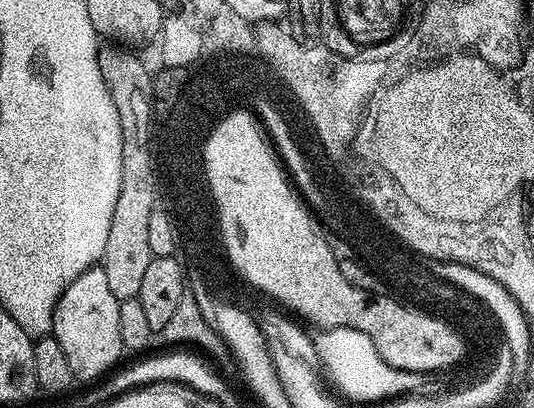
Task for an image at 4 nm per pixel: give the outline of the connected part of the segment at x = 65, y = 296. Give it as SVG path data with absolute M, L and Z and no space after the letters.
M93 266L78 274L78 278L70 282L57 302L51 335L55 336L58 346L62 346L62 351L66 353L66 362L70 362L70 370L77 381L95 381L111 373L121 363L120 355L125 349L122 334L118 334L119 309L120 301L110 294L106 274L100 266Z

